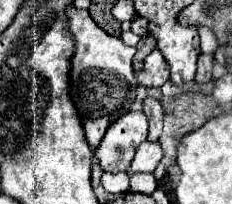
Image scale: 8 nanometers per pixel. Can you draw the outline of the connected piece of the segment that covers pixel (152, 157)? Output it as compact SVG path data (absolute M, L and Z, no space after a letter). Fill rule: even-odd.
M145 141L137 147L135 159L131 163L131 171L133 173L153 173L155 167L159 165L163 157L163 149L161 143L153 143L153 141Z

